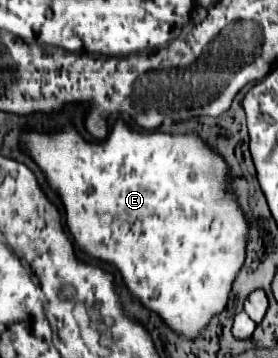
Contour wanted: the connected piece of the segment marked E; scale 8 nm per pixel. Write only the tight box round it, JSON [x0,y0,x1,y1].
[22,121,248,337]

